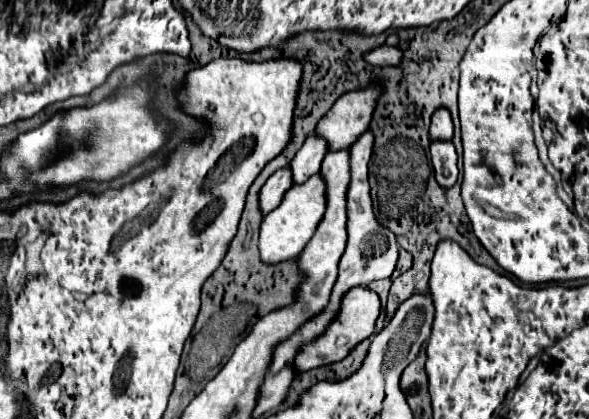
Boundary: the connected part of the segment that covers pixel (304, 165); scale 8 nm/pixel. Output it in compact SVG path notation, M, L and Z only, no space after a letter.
M311 134L291 162L293 184L305 184L313 174L317 174L325 154L327 154L327 142Z

